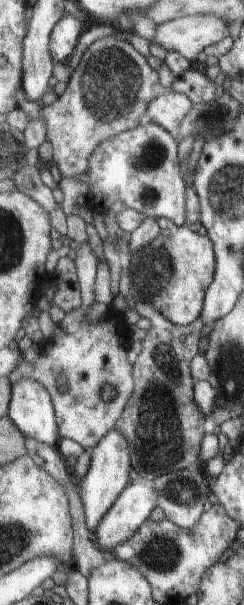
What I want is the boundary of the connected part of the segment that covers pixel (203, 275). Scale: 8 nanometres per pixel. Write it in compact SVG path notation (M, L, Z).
M185 225L175 232L173 236L159 236L151 245L144 247L135 254L132 263L134 273L136 295L135 301L140 299L152 303L160 312L163 312L172 322L179 325L194 324L202 318L205 308L208 291L216 282L218 272L218 253L216 243L209 235L202 234L200 227Z

